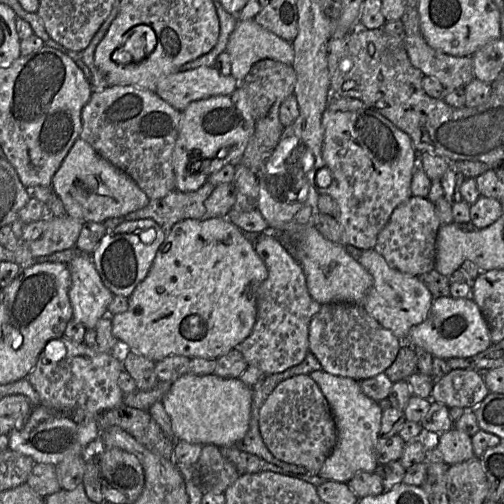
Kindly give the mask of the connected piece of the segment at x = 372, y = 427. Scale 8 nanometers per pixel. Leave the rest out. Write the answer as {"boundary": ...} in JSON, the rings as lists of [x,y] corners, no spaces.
{"boundary":[[[323,369],[313,371],[309,376],[317,383],[326,398],[336,424],[335,446],[321,467],[318,476],[325,480],[347,483],[361,472],[374,472],[376,443],[379,437],[382,409],[378,402],[367,397],[361,390],[359,381],[345,376],[330,374]]]}

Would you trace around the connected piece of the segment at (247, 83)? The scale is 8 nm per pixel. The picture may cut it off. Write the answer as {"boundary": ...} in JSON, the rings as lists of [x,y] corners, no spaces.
{"boundary":[[[263,59],[254,64],[245,78],[240,81],[240,87],[245,92],[255,118],[255,129],[239,162],[255,174],[280,141],[284,127],[279,120],[279,108],[282,102],[294,93],[295,83],[296,73],[292,65],[271,59]]]}

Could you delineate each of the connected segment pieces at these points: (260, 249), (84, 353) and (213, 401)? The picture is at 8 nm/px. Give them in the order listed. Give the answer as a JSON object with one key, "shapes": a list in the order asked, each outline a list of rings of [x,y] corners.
{"shapes":[[[[265,229],[254,248],[268,269],[268,276],[257,290],[257,318],[251,334],[236,348],[248,365],[258,367],[266,376],[284,372],[300,364],[309,351],[309,326],[321,304],[312,298],[301,264]]],[[[62,336],[45,345],[26,379],[37,392],[42,406],[70,416],[76,422],[88,423],[94,414],[123,404],[124,393],[117,381],[123,370],[122,355],[127,350],[130,348],[119,341],[117,352],[98,352],[84,342],[75,343]]],[[[186,373],[173,381],[161,403],[171,419],[176,441],[224,447],[234,446],[246,435],[250,424],[252,397],[253,389],[239,378]]]]}

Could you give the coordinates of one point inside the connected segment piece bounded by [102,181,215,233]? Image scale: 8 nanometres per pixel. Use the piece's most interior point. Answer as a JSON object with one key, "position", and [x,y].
{"position":[175,206]}

